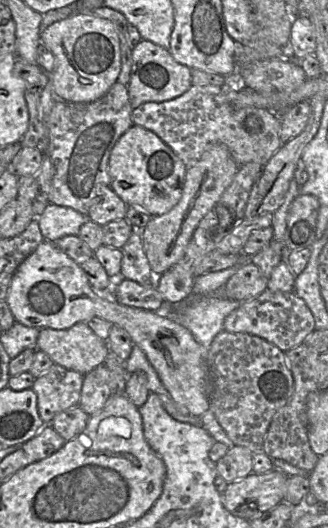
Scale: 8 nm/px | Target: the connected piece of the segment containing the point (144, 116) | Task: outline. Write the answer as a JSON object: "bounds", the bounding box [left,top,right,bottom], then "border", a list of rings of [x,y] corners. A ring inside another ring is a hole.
{"bounds":[132,77,282,166],"border":[[[227,77],[221,86],[192,85],[172,100],[146,102],[134,108],[132,121],[154,132],[186,166],[193,165],[212,143],[225,144],[238,165],[254,162],[264,166],[282,145],[279,116],[263,108],[233,107],[227,100],[227,93],[242,87],[247,86]]]}

